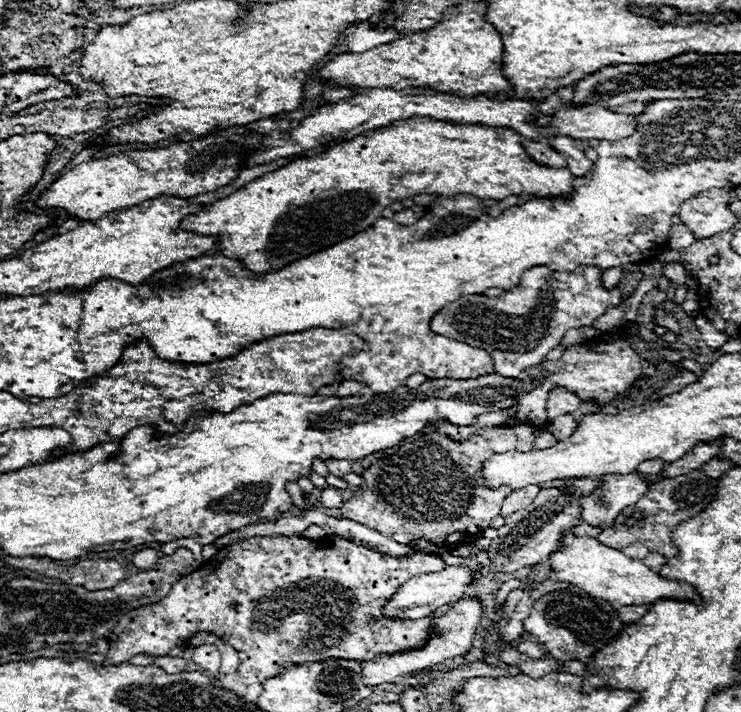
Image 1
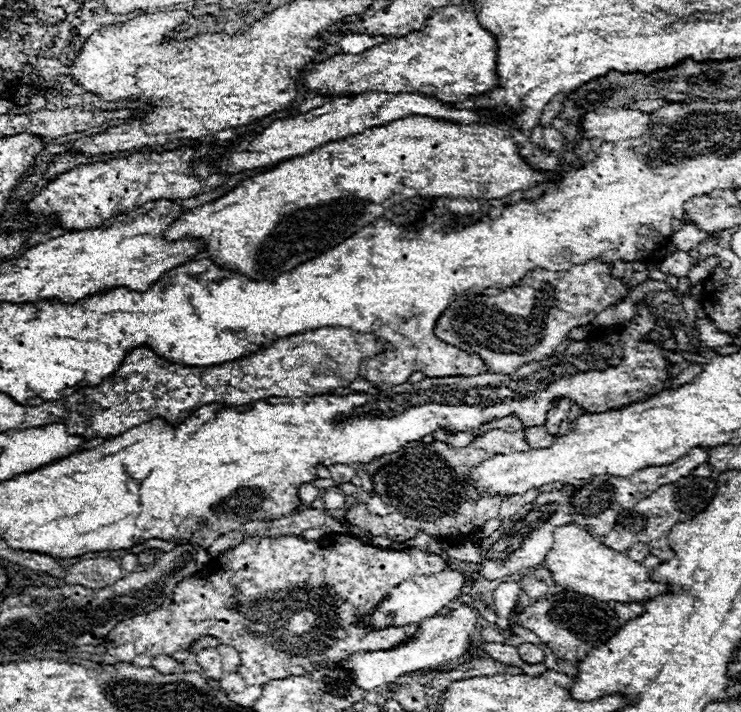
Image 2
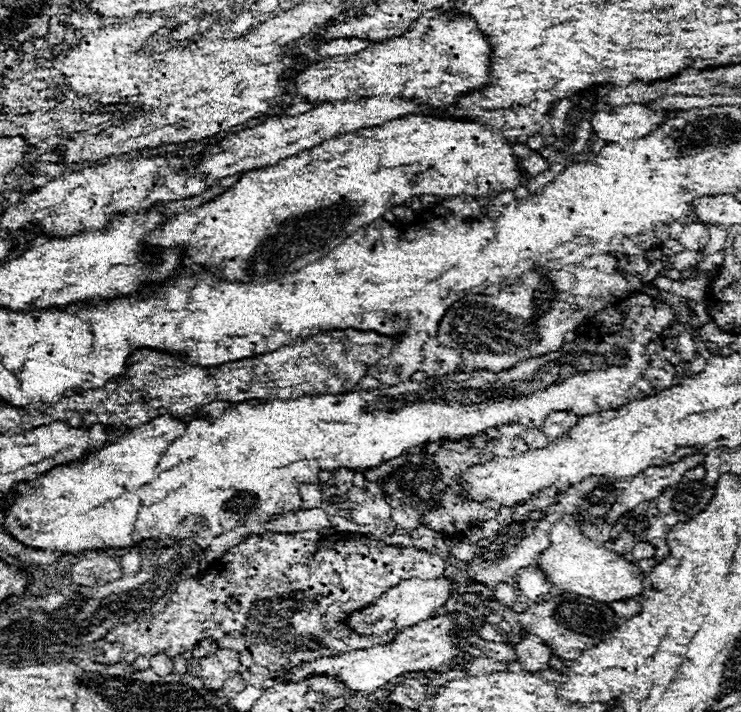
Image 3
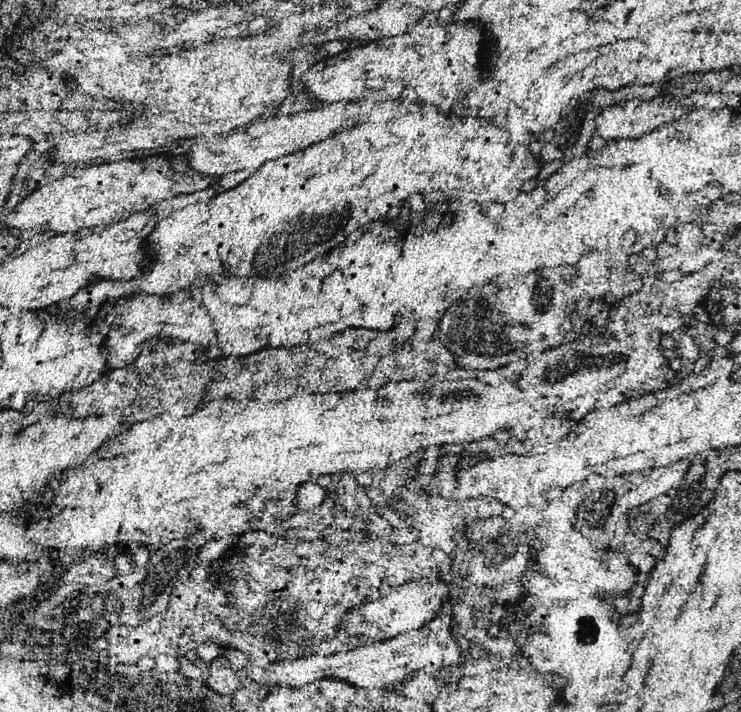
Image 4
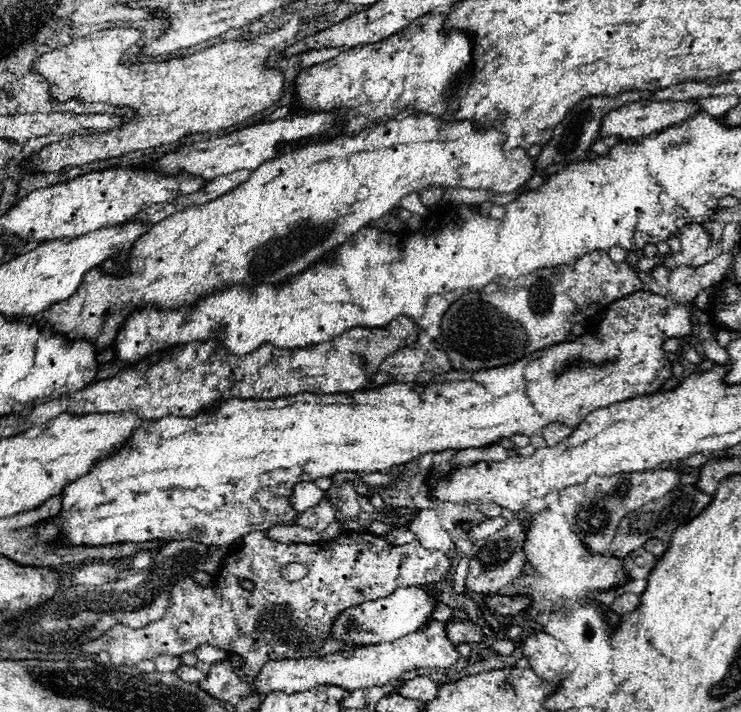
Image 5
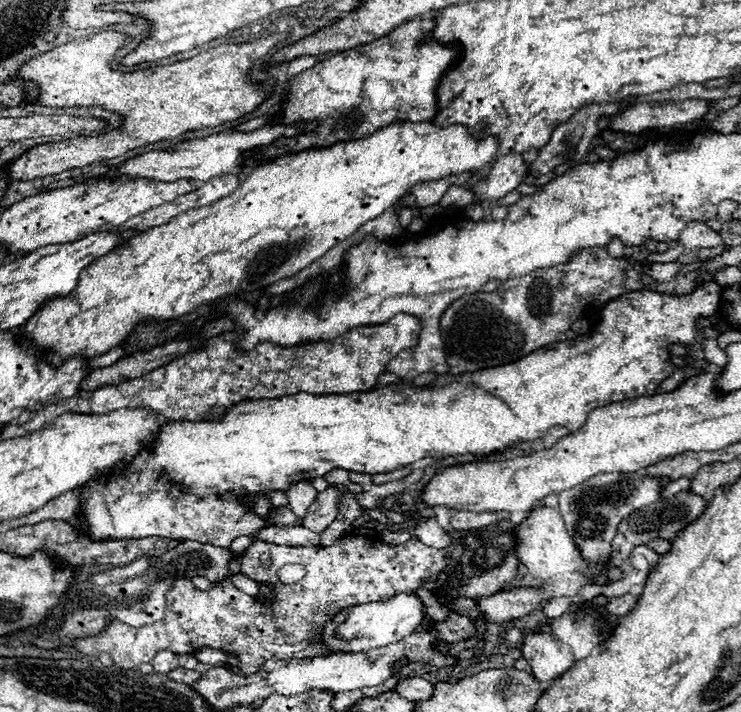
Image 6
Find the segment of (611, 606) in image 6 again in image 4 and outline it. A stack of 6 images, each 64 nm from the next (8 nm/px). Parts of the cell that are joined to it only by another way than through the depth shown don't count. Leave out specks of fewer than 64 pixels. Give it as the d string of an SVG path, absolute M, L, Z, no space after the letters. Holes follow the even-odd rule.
M624 594L620 598L614 598L612 600L612 606L620 612L620 614L630 614L634 610L638 610L640 606L640 598L636 594Z

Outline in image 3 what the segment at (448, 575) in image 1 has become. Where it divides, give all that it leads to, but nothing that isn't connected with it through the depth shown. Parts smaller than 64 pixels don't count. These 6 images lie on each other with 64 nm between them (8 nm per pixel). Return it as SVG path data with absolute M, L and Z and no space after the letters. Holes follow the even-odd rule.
M446 576L410 578L408 582L400 582L400 586L386 590L376 602L372 602L372 606L366 606L364 610L354 612L352 618L348 618L348 622L356 632L364 632L368 636L388 634L388 630L400 630L434 616L436 610L446 604L446 600L450 598L450 592L452 592L452 580Z

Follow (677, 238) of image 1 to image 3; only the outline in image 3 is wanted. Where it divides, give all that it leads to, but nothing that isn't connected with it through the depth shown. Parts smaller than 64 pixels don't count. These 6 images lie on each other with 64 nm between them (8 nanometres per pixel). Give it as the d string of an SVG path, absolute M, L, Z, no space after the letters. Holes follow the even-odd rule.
M690 222L690 224L684 224L678 244L682 244L684 250L700 250L706 244L706 240L708 240L706 226L700 222Z

